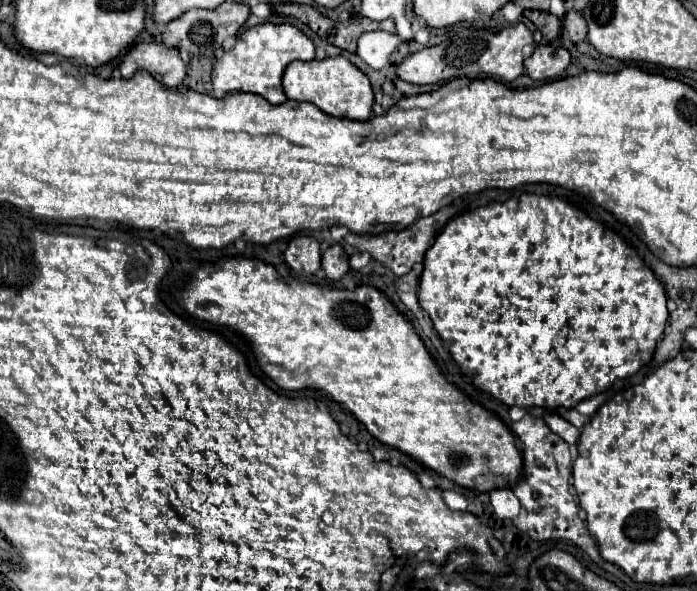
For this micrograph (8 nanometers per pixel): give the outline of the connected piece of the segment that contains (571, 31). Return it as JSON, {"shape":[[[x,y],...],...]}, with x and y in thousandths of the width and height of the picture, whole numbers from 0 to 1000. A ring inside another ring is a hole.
{"shape":[[[821,17],[821,20],[815,20],[812,27],[809,27],[809,51],[815,54],[815,61],[818,61],[818,68],[821,71],[838,71],[841,68],[841,34],[835,30],[835,24],[832,20],[826,20],[826,17]]]}

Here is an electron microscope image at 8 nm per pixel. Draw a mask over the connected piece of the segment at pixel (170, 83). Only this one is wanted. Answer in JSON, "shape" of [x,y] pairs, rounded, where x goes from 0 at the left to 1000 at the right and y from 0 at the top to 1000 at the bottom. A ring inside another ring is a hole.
{"shape":[[[224,71],[195,74],[178,95],[169,118],[181,135],[187,135],[198,118],[209,118],[241,149],[264,149],[264,132],[270,129],[270,115],[261,105],[258,88]]]}

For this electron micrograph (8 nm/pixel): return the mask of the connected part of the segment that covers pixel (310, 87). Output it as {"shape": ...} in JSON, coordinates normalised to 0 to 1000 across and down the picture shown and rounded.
{"shape":[[[491,95],[448,102],[448,105],[430,105],[430,102],[419,105],[405,129],[405,146],[416,169],[448,173],[473,196],[499,200],[499,203],[531,203],[534,200],[537,156],[534,156],[531,135],[519,118],[514,118],[508,108],[502,108]]]}

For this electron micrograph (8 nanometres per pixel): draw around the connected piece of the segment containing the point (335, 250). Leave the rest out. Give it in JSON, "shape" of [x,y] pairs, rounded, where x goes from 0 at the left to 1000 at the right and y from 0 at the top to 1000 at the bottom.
{"shape":[[[479,413],[471,423],[465,423],[462,453],[473,474],[488,474],[502,457],[502,443],[499,443],[499,433],[491,423],[491,416]]]}

